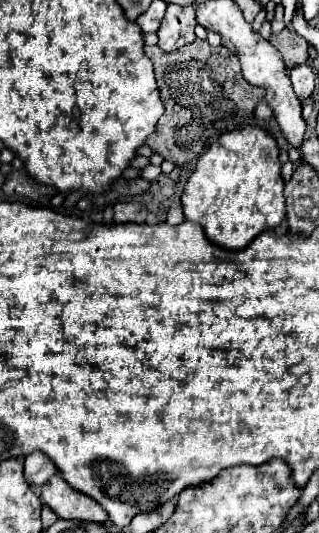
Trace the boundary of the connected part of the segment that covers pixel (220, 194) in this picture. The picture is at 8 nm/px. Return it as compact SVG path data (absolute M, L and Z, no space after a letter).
M260 127L222 133L200 155L182 191L182 209L186 221L198 223L206 237L226 251L242 251L262 231L278 229L286 217L286 199L274 137Z

